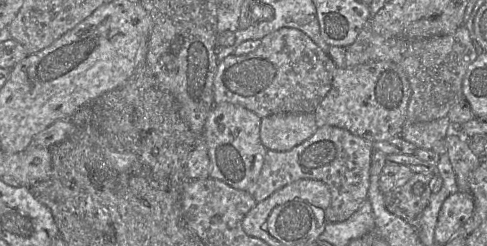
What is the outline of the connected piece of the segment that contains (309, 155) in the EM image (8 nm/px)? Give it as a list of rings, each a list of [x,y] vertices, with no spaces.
[[[318,127],[315,134],[289,151],[267,150],[257,180],[248,187],[256,202],[268,198],[278,189],[300,179],[323,181],[331,193],[327,222],[347,220],[367,200],[373,144],[350,131],[336,127]]]

